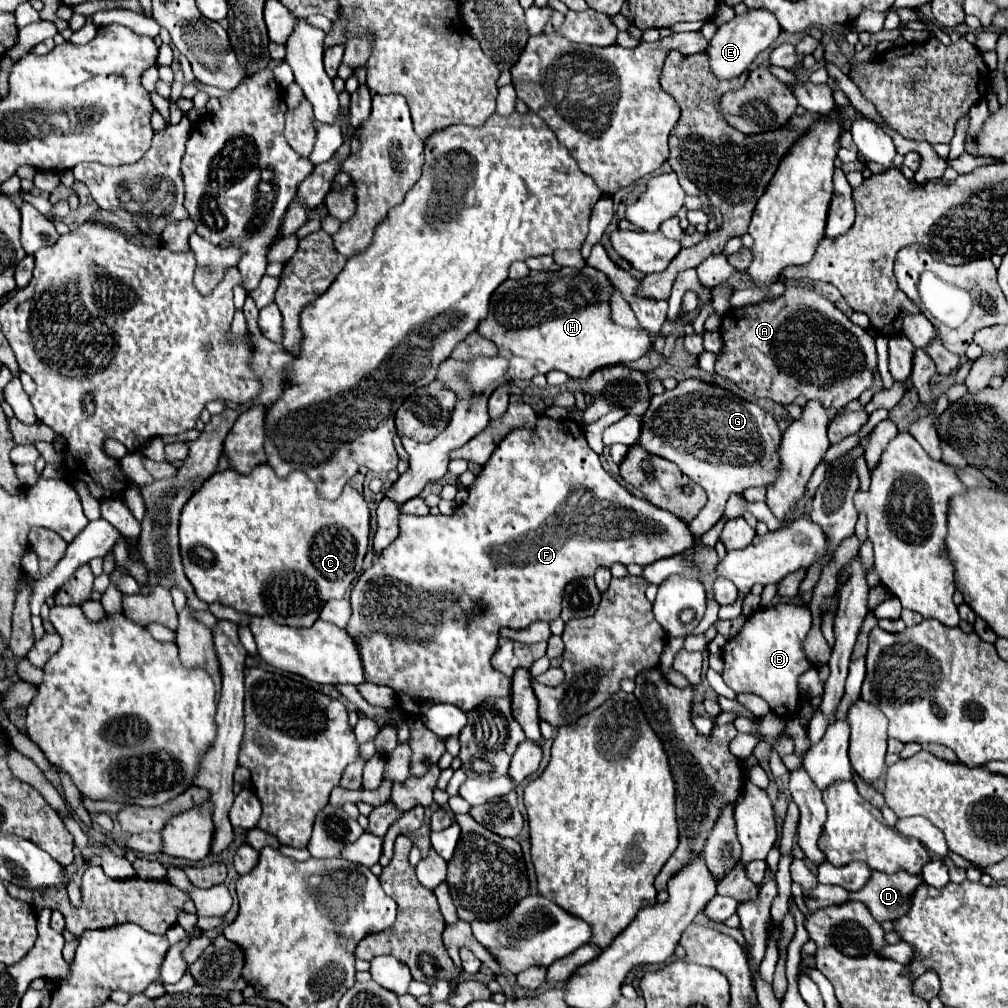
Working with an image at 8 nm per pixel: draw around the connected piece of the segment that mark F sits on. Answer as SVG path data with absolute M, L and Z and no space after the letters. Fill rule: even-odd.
M541 415L537 419L537 427L533 431L527 429L515 429L511 431L493 451L491 459L487 461L487 465L483 467L483 471L479 473L477 481L469 487L469 501L465 505L459 505L455 509L455 515L445 517L445 515L425 515L425 517L415 517L415 515L401 515L401 523L399 523L399 537L381 551L379 559L373 561L373 565L359 577L355 589L351 591L351 607L353 607L353 615L349 625L345 627L345 631L349 631L353 635L353 639L359 643L359 651L361 651L361 659L365 665L365 679L369 683L375 685L387 685L391 687L399 699L405 697L413 697L417 699L419 707L427 707L429 703L451 703L457 705L463 711L469 711L477 705L481 705L485 699L489 697L505 697L511 693L511 679L497 673L491 667L491 657L497 649L497 639L499 639L499 631L503 627L509 629L527 629L533 621L553 621L559 617L561 613L561 595L565 585L575 579L575 577L587 577L593 575L597 565L605 565L611 567L613 563L637 563L641 567L665 559L665 557L673 557L683 553L685 549L693 547L693 533L689 531L689 527L675 517L673 513L665 511L665 509L657 509L653 503L639 499L635 495L631 495L623 485L619 485L601 465L599 455L587 445L585 435L583 435L583 427L571 419L563 419L563 421L553 421L547 415ZM407 591L415 591L417 595L421 595L421 599L425 597L427 605L403 605L403 595ZM477 603L485 603L485 611L481 615L471 615L471 611L475 609Z

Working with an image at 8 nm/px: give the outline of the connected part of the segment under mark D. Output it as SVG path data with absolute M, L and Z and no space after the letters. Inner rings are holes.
M903 869L893 875L873 871L867 885L861 891L851 893L851 899L865 903L879 923L893 921L909 911L913 893L921 883L921 875L911 875Z

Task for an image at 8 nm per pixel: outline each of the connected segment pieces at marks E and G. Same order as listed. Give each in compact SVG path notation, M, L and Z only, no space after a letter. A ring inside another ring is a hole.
M749 9L745 15L735 15L735 19L725 23L723 27L719 27L715 37L709 41L707 55L709 55L711 73L719 81L731 81L731 79L739 77L761 51L765 51L767 47L771 47L775 43L779 33L781 33L779 21L769 11Z
M685 379L675 389L663 395L653 395L641 423L643 429L637 445L645 447L653 455L673 461L709 495L707 505L691 521L695 535L707 533L721 519L731 495L743 493L747 487L767 487L773 481L777 447L783 435L775 415L723 387L717 387L715 383Z

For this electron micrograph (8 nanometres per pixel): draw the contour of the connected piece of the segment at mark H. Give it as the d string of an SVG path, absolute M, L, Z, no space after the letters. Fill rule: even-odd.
M585 265L583 269L557 269L557 271L539 271L531 273L523 279L507 279L491 297L489 315L479 323L477 331L491 339L499 347L499 355L509 361L509 379L531 379L537 373L549 373L551 369L563 371L569 377L589 377L593 371L607 367L629 363L641 359L657 341L657 337L667 337L679 331L685 325L685 311L679 311L675 321L665 321L659 335L651 335L647 329L627 329L617 325L611 317L611 279L597 271L595 267Z

